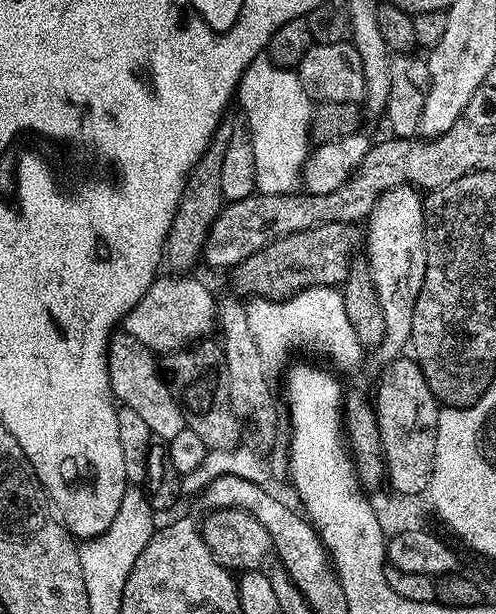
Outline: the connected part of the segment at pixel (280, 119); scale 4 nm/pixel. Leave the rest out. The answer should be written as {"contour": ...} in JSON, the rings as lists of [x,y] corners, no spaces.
{"contour":[[[261,61],[246,73],[246,81],[240,90],[239,106],[252,127],[252,140],[259,166],[266,172],[284,171],[296,162],[302,151],[302,124],[306,119],[306,96],[299,82],[292,79],[287,70],[271,62]]]}

